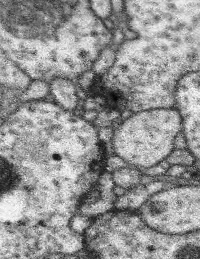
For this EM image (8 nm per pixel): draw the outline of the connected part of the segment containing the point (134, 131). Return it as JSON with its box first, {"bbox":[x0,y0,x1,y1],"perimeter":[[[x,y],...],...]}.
{"bbox":[113,108,184,167],"perimeter":[[[177,108],[153,109],[133,113],[123,122],[115,124],[113,136],[113,151],[115,156],[121,157],[126,165],[137,167],[153,167],[161,161],[166,161],[175,151],[175,139],[184,131],[183,116]]]}

